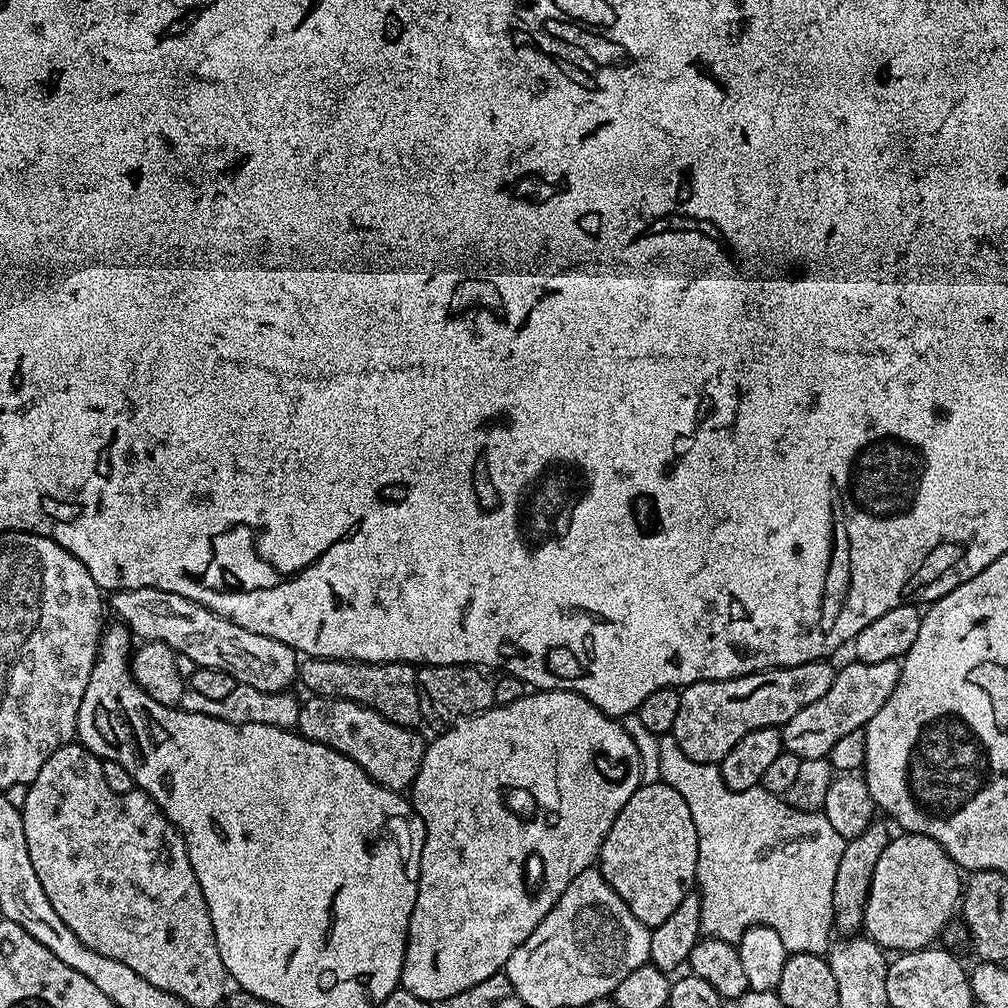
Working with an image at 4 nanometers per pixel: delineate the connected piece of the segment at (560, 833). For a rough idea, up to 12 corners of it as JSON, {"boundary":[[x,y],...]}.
{"boundary":[[532,690],[427,741],[401,985],[439,1002],[597,863],[640,787],[619,719]]}

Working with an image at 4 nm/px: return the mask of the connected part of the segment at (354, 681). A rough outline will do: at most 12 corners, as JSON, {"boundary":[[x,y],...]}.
{"boundary":[[309,656],[298,680],[403,728],[421,723],[417,669]]}

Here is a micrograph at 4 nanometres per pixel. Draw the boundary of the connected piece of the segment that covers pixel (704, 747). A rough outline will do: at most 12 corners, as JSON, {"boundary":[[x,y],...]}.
{"boundary":[[827,659],[703,680],[670,734],[719,765],[748,732],[783,726],[836,677]]}

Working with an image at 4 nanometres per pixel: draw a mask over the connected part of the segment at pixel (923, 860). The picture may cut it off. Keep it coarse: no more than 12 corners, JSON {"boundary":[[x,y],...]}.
{"boundary":[[893,839],[862,925],[896,954],[929,947],[962,900],[943,846]]}

